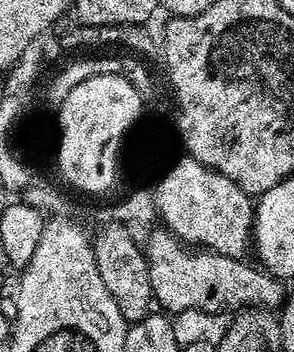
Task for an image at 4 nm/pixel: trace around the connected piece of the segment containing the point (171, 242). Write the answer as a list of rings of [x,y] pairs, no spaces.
[[[154,228],[148,233],[144,249],[153,301],[158,306],[160,304],[165,313],[175,316],[179,312],[196,309],[217,316],[232,312],[228,306],[232,300],[224,296],[224,288],[232,284],[232,268],[228,268],[228,256],[207,250],[192,251],[164,228]]]

